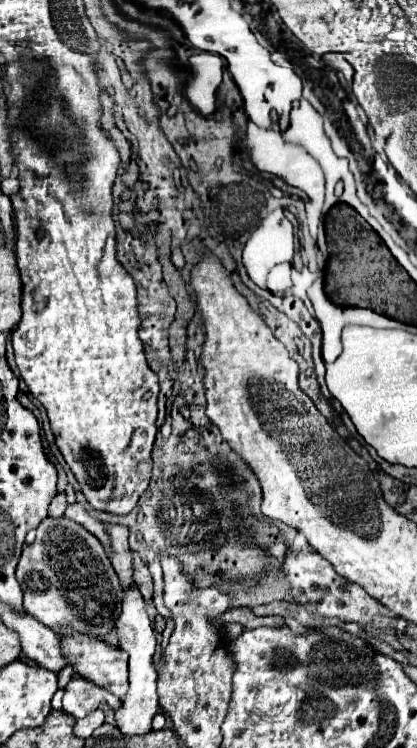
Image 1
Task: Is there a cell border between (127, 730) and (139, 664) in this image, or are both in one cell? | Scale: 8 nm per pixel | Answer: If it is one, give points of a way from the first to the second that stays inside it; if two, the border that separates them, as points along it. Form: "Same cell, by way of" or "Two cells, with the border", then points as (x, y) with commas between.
Same cell, by way of (137, 697)

